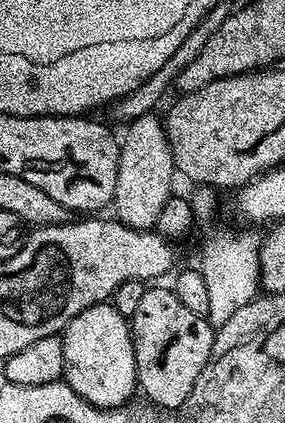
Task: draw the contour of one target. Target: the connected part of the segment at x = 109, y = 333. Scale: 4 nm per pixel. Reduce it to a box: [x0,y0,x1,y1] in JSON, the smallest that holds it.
[62,301,137,407]

